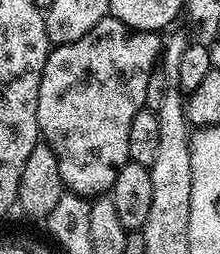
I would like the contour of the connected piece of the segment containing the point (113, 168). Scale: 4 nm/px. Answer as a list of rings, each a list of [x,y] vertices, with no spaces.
[[[110,16],[102,18],[97,25],[89,28],[89,32],[85,32],[85,36],[81,36],[81,40],[77,40],[73,44],[54,47],[48,53],[43,75],[41,76],[41,88],[37,96],[37,120],[39,121],[39,132],[42,141],[53,152],[53,156],[56,157],[59,175],[64,187],[70,193],[78,194],[91,200],[96,196],[106,195],[113,188],[113,184],[117,180],[117,172],[129,161],[129,124],[133,124],[133,116],[137,116],[137,112],[146,107],[145,92],[149,88],[149,76],[151,71],[156,69],[160,58],[161,38],[158,33],[133,32],[130,26],[126,26],[121,20]]]

